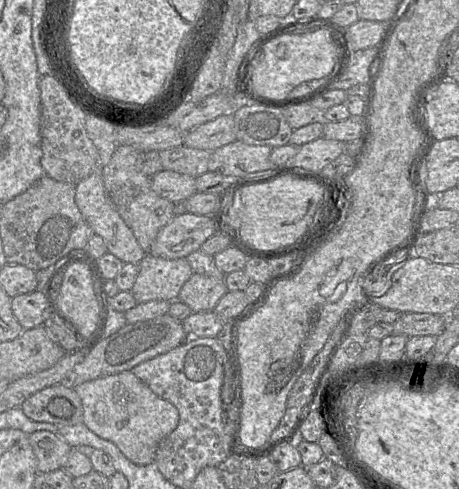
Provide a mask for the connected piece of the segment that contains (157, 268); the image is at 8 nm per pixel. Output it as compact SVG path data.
M146 254L131 293L138 303L177 300L183 285L194 274L186 258L166 259Z

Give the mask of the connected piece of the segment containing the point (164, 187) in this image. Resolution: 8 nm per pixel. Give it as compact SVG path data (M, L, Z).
M162 170L151 177L153 191L172 203L185 202L197 192L195 178L172 170Z

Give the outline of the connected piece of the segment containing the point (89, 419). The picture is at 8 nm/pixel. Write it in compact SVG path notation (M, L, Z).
M132 371L100 377L74 386L83 407L83 424L99 437L114 443L137 465L155 462L160 442L179 423L179 412L168 400L157 396Z

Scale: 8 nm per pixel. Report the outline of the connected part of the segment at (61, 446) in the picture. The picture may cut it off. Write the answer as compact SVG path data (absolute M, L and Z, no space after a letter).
M36 431L29 441L37 458L38 473L49 473L63 469L72 450L64 440L49 431Z

